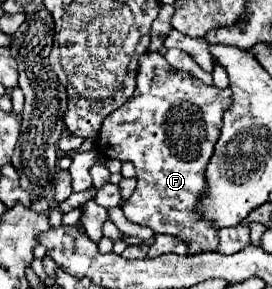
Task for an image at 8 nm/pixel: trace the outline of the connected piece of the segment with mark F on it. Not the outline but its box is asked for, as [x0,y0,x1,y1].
[95,52,229,254]

